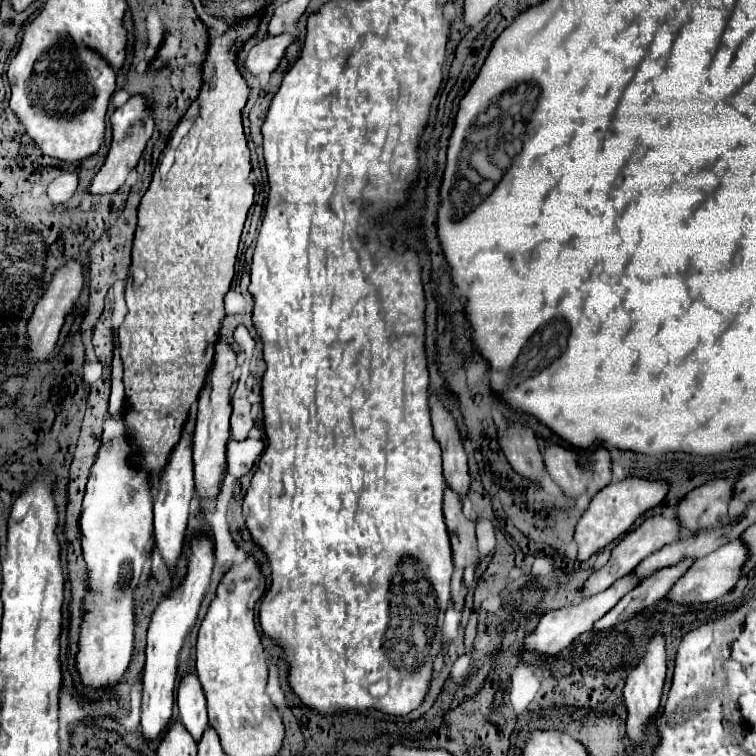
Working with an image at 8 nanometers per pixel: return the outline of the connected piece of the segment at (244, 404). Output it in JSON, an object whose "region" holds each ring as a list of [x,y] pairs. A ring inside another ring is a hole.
{"region":[[[248,374],[242,376],[242,380],[238,382],[238,392],[232,396],[232,420],[230,420],[232,430],[230,430],[230,434],[232,434],[234,440],[244,440],[244,438],[248,438],[248,432],[250,432],[250,428],[254,426],[254,420],[252,420],[252,416],[250,416],[250,408],[252,408],[252,406],[250,406],[248,398],[246,398],[248,390],[244,388],[244,386],[246,386],[246,376],[248,376]]]}

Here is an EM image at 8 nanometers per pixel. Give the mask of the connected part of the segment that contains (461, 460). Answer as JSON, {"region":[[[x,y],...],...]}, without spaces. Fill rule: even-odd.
{"region":[[[436,400],[432,406],[432,426],[434,426],[434,436],[442,446],[446,484],[450,484],[450,488],[460,492],[460,496],[464,498],[468,492],[468,486],[470,486],[468,460],[466,460],[466,452],[462,446],[462,438],[458,432],[456,420],[442,406],[440,400]]]}

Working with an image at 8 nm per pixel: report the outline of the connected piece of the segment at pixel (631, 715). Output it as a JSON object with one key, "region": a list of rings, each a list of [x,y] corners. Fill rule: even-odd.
{"region":[[[656,632],[652,636],[650,644],[646,646],[646,654],[642,656],[642,660],[634,666],[634,670],[626,678],[626,686],[624,686],[624,700],[626,700],[626,708],[628,708],[628,724],[626,724],[628,738],[626,738],[626,742],[632,740],[634,744],[640,744],[644,740],[642,728],[650,722],[650,718],[660,708],[664,678],[666,678],[666,642],[664,642],[664,634]]]}

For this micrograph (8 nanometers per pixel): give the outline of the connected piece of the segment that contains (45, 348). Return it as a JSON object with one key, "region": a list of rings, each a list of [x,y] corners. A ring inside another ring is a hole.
{"region":[[[70,260],[66,266],[62,266],[62,268],[58,268],[54,272],[52,282],[48,284],[44,296],[38,300],[38,304],[36,304],[36,308],[32,312],[32,318],[28,322],[28,336],[30,338],[28,338],[26,358],[22,358],[22,360],[28,360],[28,364],[32,364],[32,362],[44,360],[46,356],[52,354],[52,350],[54,350],[54,346],[58,342],[58,334],[60,334],[60,328],[64,324],[64,318],[72,310],[74,302],[78,300],[82,284],[84,284],[84,268],[76,260]]]}

